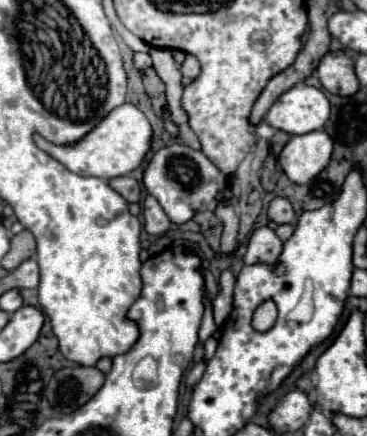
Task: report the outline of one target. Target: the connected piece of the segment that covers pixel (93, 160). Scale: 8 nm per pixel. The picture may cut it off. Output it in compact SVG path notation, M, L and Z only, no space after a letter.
M128 103L112 109L80 141L74 141L68 145L50 143L42 135L34 133L36 145L42 151L46 151L50 157L54 157L56 161L60 161L64 165L70 163L70 165L66 165L70 171L74 171L76 175L82 175L82 177L100 177L100 179L112 179L112 177L128 175L130 171L134 171L150 149L150 137L152 137L152 127L150 127L146 115L138 107L128 105Z

